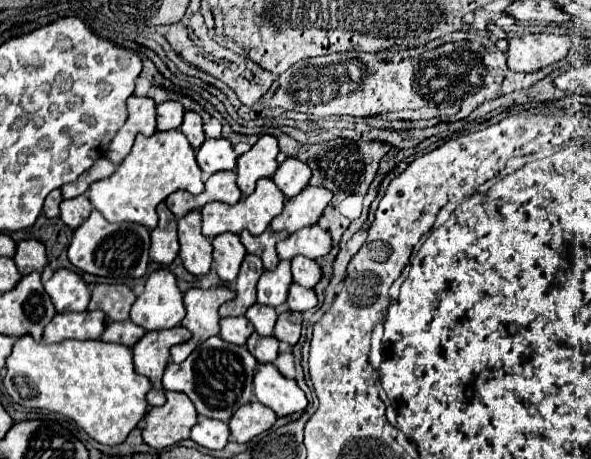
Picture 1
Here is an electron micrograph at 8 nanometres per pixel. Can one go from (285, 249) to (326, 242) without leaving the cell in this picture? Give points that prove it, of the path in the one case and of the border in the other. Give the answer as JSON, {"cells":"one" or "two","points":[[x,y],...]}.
{"cells":"one","points":[[305,249]]}

